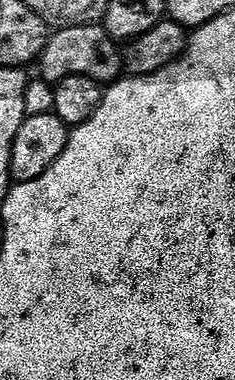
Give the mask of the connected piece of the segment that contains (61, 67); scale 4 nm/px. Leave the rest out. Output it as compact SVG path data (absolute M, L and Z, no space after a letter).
M99 22L52 31L37 61L38 68L38 75L52 86L73 74L81 74L85 78L93 78L98 84L110 86L124 75L120 45L111 39L106 27Z

